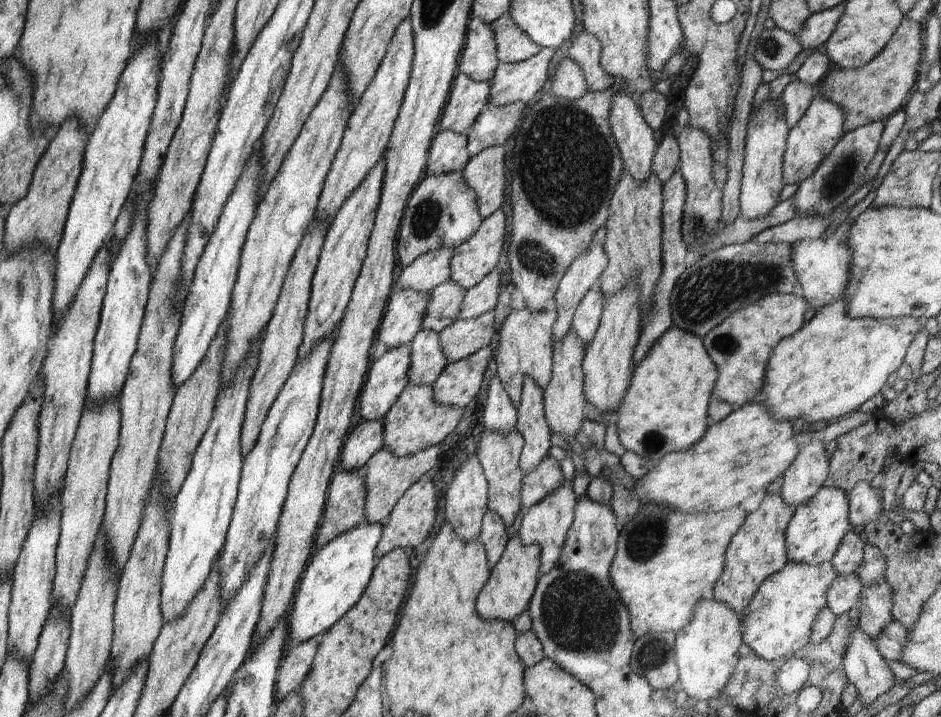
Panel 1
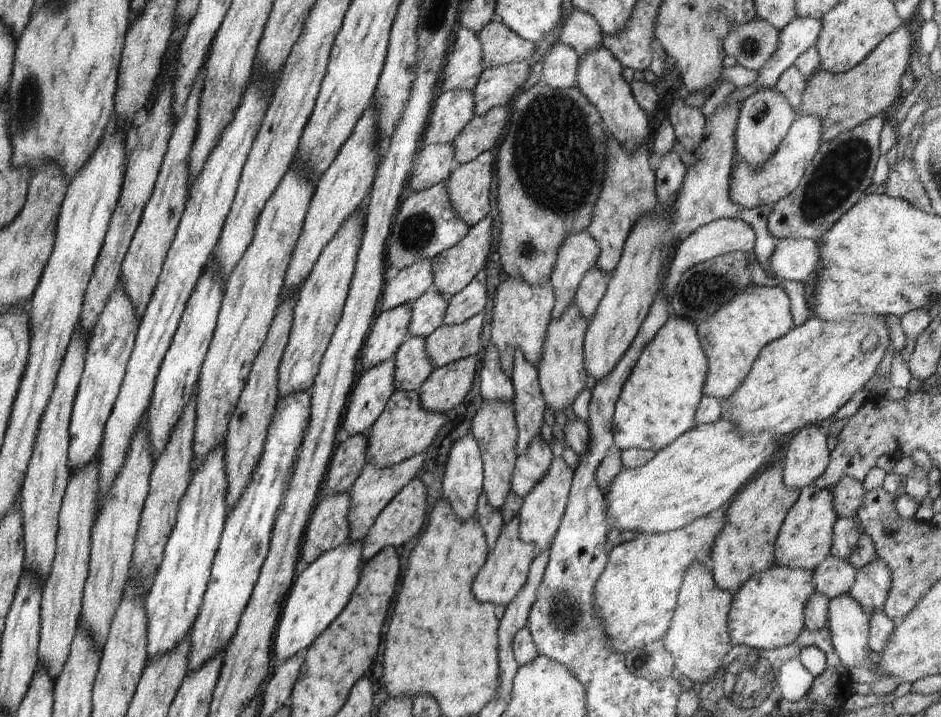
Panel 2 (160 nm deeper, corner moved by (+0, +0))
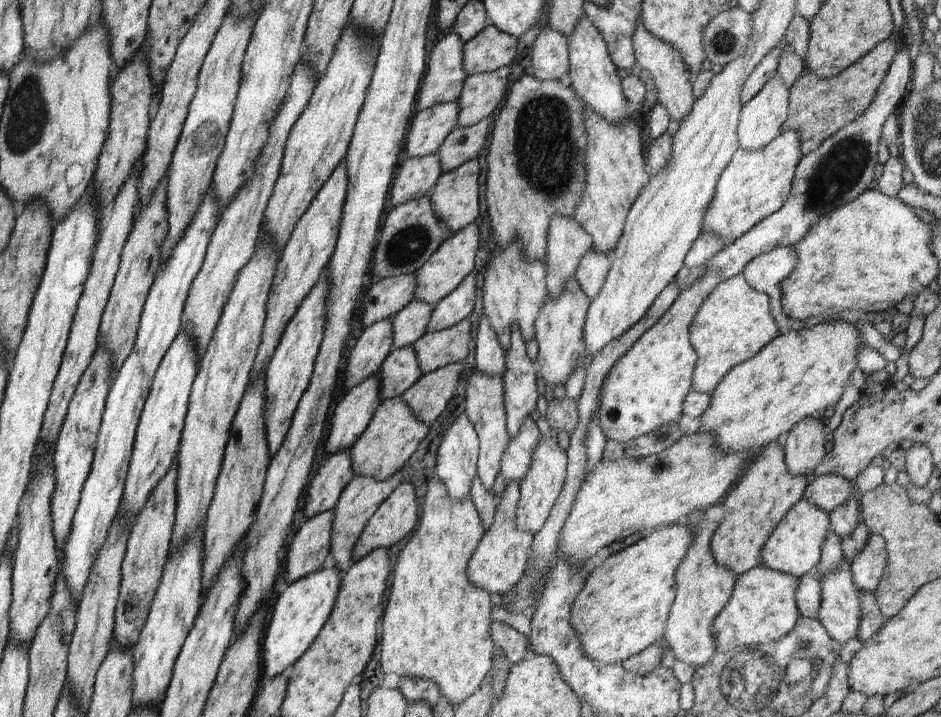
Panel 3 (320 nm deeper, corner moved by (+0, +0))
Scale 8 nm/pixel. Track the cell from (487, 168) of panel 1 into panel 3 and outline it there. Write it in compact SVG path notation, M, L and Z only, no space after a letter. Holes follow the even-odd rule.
M476 158L460 165L456 170L442 173L429 194L433 212L452 233L474 223L480 214L478 178L480 178L480 163Z

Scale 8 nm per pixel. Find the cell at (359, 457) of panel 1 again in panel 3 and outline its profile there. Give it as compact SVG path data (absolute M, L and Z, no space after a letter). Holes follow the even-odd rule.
M349 450L330 455L304 492L304 516L311 519L317 514L332 510L353 477Z

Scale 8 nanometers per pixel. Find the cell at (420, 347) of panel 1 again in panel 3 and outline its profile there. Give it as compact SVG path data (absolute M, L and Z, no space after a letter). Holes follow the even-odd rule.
M411 346L393 349L384 359L378 374L380 403L392 397L399 397L423 375Z

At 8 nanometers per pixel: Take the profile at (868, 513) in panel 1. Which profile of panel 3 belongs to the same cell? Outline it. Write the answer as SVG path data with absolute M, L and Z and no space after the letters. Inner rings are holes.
M835 474L820 475L807 484L803 498L818 508L831 513L838 505L847 503L847 498L857 494L853 483Z

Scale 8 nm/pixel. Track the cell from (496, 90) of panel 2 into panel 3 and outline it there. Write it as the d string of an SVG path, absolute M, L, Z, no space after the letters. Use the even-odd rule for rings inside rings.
M504 67L466 77L461 96L456 100L456 104L459 104L456 127L469 127L490 118L504 96L508 75L509 68Z

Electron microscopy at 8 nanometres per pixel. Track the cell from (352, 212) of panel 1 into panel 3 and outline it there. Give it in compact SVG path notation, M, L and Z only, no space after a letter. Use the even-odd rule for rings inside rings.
M325 270L308 296L300 303L298 310L284 329L280 342L265 368L265 433L268 452L273 457L284 442L291 425L293 414L308 385L314 370L314 363L323 339L327 294L331 285Z

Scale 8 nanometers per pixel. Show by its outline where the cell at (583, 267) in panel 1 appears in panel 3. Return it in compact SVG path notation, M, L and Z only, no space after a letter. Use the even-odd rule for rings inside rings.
M554 215L549 220L546 284L549 296L558 298L565 282L575 276L585 252L593 248L592 237L572 217Z

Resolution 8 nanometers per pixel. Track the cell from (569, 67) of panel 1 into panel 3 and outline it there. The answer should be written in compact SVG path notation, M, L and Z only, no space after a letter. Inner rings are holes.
M546 25L540 29L532 46L534 77L541 81L559 80L568 73L567 38Z

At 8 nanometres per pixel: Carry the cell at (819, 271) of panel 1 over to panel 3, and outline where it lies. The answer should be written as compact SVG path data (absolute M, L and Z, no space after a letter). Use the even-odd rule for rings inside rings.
M778 247L750 260L741 272L753 289L770 297L770 314L780 334L793 330L781 305L781 282L791 274L796 263L797 254L792 247Z

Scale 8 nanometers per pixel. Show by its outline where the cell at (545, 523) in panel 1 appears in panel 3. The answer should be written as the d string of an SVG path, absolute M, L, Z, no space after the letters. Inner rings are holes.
M555 437L540 438L537 447L532 453L531 467L519 482L520 500L516 511L516 526L521 531L530 531L536 534L545 523L554 506L559 492L562 490L567 475L567 454L557 445Z

